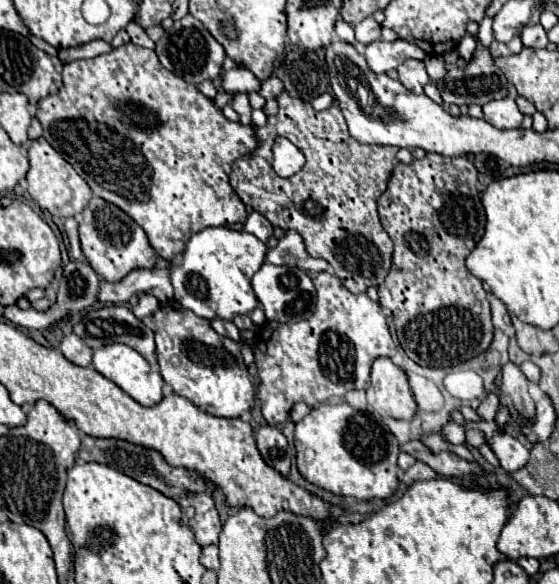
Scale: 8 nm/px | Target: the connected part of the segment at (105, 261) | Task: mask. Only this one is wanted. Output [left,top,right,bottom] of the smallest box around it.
[79,197,157,281]

